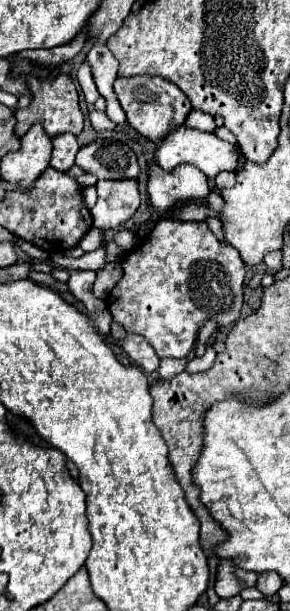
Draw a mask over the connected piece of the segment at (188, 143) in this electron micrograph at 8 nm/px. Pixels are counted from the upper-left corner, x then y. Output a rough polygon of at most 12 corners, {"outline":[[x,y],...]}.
{"outline":[[176,128],[158,144],[166,170],[192,164],[210,180],[236,170],[238,150],[216,134]]}

